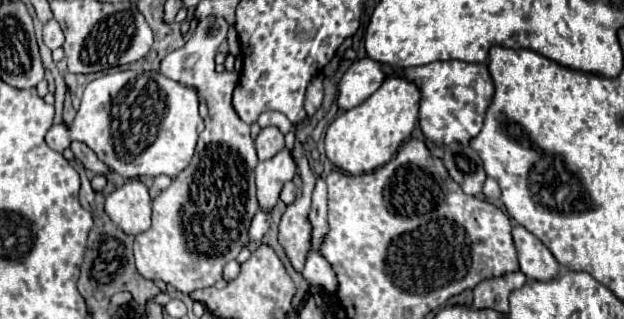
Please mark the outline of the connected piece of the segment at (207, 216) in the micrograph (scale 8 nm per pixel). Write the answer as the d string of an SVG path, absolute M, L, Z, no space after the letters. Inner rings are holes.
M207 16L199 20L195 32L187 40L187 44L171 54L167 54L161 62L161 74L183 84L195 88L197 94L207 102L209 116L205 120L205 130L199 136L199 144L195 148L193 162L185 168L167 190L163 190L153 200L153 226L135 236L135 262L141 276L149 280L163 280L173 288L191 294L197 288L213 286L219 278L223 278L223 266L237 258L241 248L247 244L247 230L259 206L255 206L255 166L257 166L257 152L255 142L251 138L249 124L245 124L231 106L231 94L235 90L235 82L239 80L237 72L217 72L215 70L215 54L219 44L227 38L229 24L225 18Z

